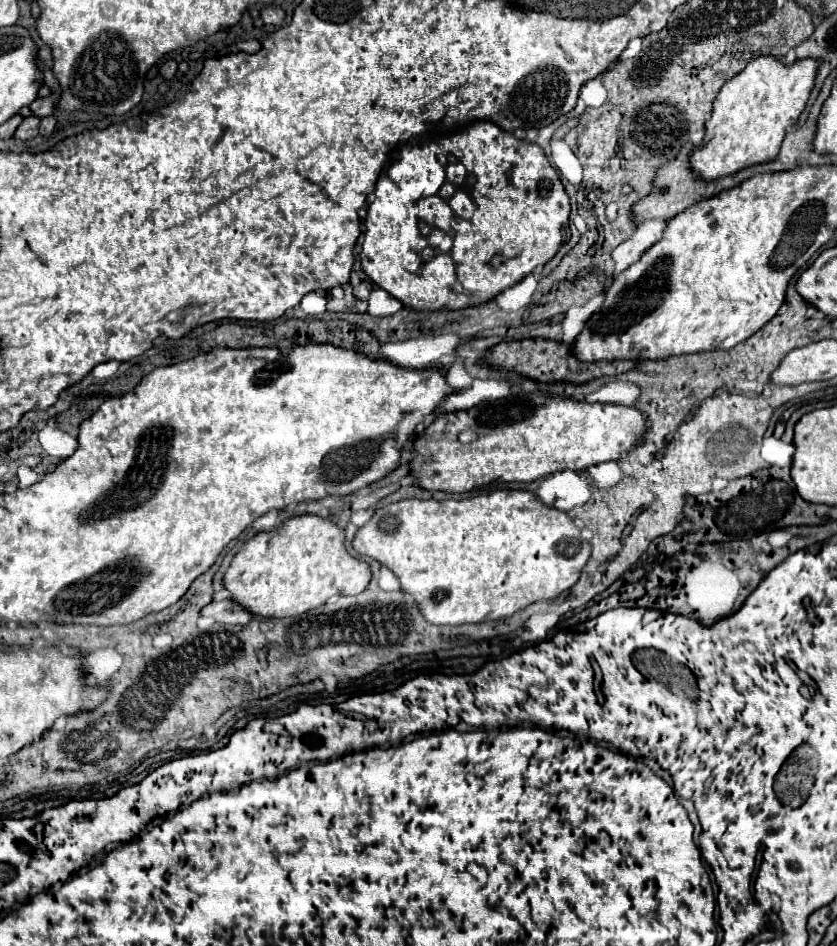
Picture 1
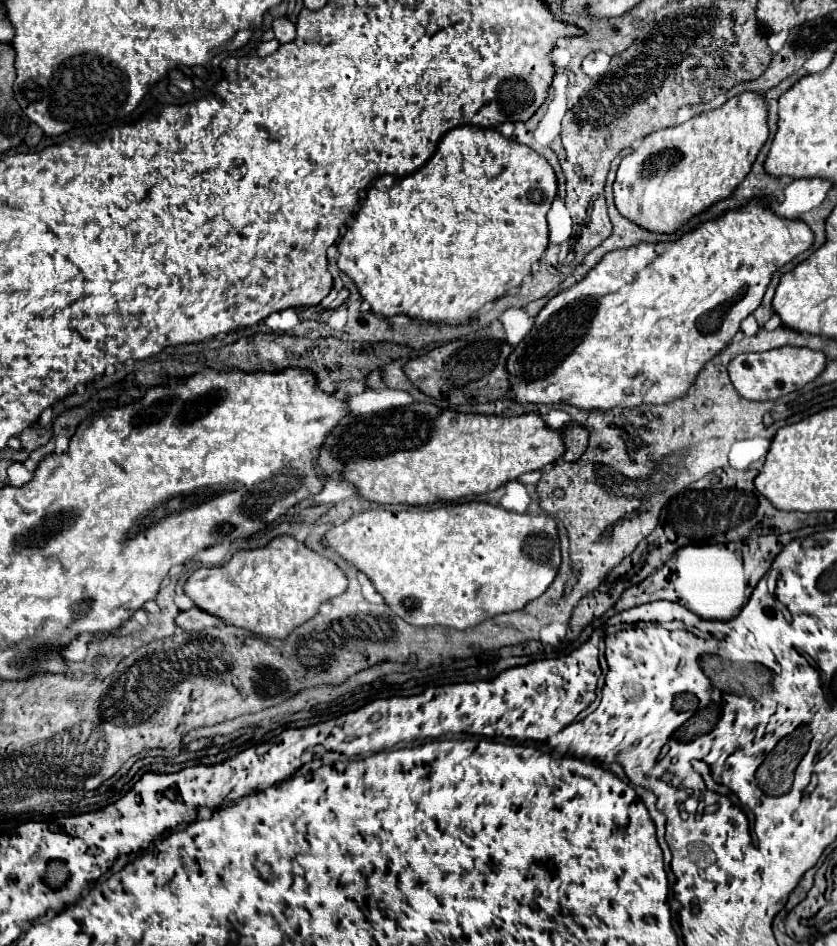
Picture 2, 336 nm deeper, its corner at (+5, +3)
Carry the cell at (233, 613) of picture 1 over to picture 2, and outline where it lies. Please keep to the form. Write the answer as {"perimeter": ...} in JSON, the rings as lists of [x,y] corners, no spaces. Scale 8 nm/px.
{"perimeter":[[[191,607],[187,611],[181,611],[175,619],[175,625],[181,627],[185,633],[193,633],[193,631],[203,631],[203,629],[209,629],[209,627],[217,627],[221,625],[223,621],[217,619],[215,615],[209,615],[197,607]]]}

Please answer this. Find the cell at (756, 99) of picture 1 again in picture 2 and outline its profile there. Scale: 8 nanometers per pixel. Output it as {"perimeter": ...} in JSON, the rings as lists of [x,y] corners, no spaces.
{"perimeter":[[[749,91],[731,97],[715,111],[645,135],[641,145],[619,163],[613,183],[613,203],[627,221],[641,229],[671,235],[691,217],[735,191],[751,171],[767,137],[767,107],[763,97]]]}

